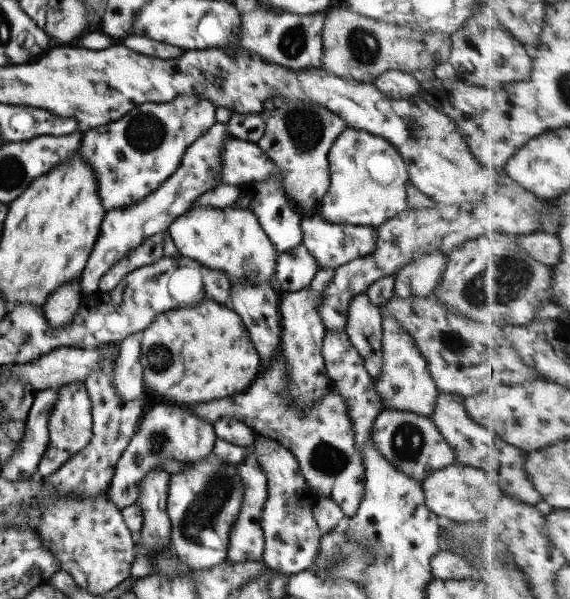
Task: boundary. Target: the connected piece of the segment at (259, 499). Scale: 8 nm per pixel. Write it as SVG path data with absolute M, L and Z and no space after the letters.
M251 448L247 458L237 465L240 480L243 481L243 502L239 516L229 534L229 548L227 550L227 561L242 563L247 561L261 561L264 553L264 534L261 524L261 513L263 505L267 501L267 477L263 474L263 468L259 466L257 454Z

